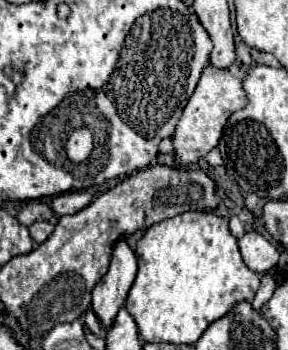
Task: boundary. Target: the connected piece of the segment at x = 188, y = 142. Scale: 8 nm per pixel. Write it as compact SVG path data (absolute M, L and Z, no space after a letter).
M209 64L203 70L201 80L199 80L193 96L189 98L189 102L183 110L183 116L177 124L177 130L173 134L175 162L179 166L199 162L211 148L217 146L227 118L235 110L241 110L245 104L247 104L247 100L245 100L245 92L243 92L243 80L233 76L233 72L229 68L215 68Z

